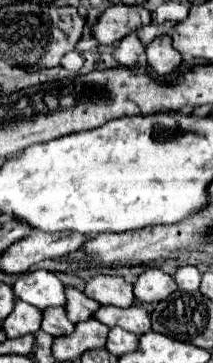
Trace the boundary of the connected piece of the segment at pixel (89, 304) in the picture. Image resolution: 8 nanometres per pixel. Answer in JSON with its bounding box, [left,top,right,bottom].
[66,287,100,323]

